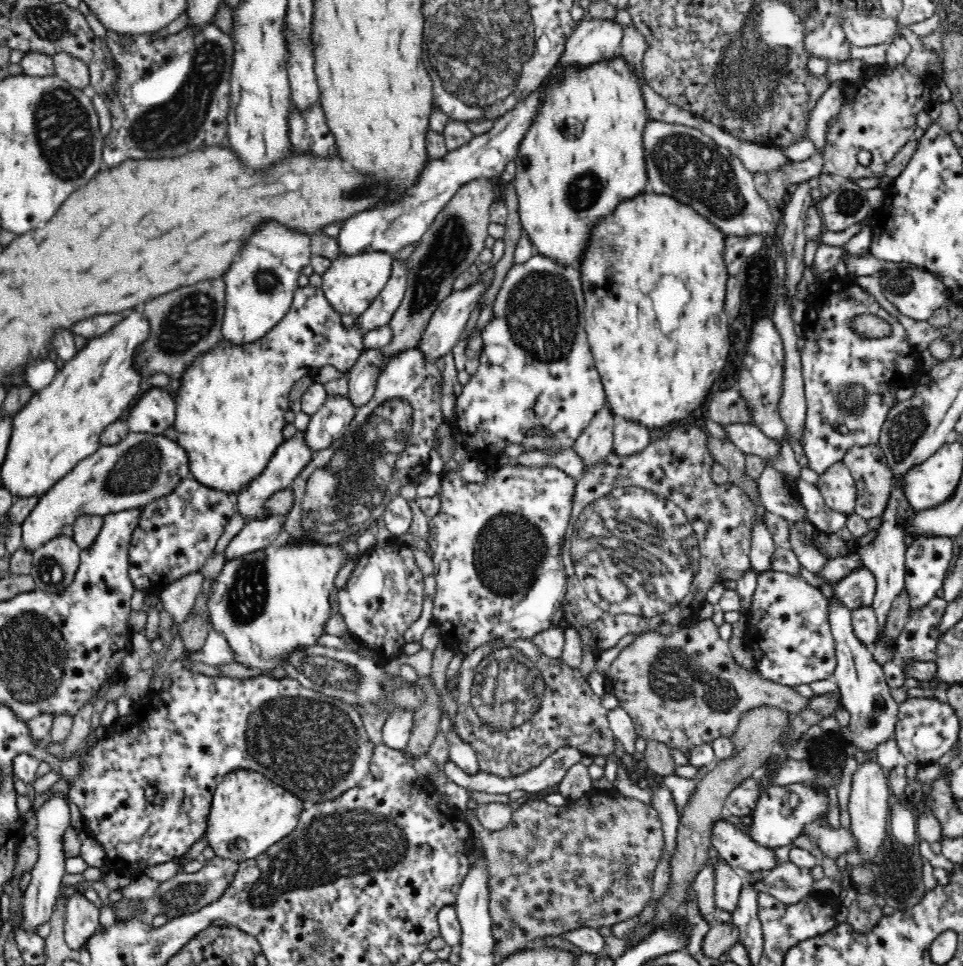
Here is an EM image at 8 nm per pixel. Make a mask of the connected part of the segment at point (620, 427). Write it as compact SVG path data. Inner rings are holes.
M615 416L614 450L621 456L642 452L651 439L651 431L644 424L622 416Z

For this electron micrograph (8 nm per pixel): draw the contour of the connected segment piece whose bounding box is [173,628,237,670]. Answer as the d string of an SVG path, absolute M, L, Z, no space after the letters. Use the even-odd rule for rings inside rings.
M212 628L206 637L204 644L193 651L182 651L180 657L174 661L173 670L176 667L185 668L200 663L215 669L236 663L236 653L230 647L226 635L222 631Z

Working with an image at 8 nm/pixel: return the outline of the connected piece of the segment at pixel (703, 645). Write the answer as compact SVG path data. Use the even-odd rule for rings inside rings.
M708 617L701 619L694 628L690 628L690 630L678 630L678 632L674 632L672 636L666 636L666 638L658 636L655 631L642 632L642 634L636 635L634 641L626 646L618 654L614 662L610 664L610 669L607 672L607 684L609 684L607 689L611 691L612 694L615 694L614 696L619 700L620 706L624 707L626 712L632 717L635 731L644 739L658 740L668 745L668 748L678 748L680 752L686 752L689 748L707 744L713 738L729 737L736 730L742 715L749 710L758 708L758 706L773 706L774 708L781 709L788 714L796 714L798 711L801 711L801 708L808 702L806 697L796 693L796 691L793 691L789 686L772 682L770 679L762 677L762 675L760 675L754 668L748 670L748 668L744 668L744 666L737 664L732 658L727 640L723 640L720 637L717 627L718 626L716 626L712 619Z

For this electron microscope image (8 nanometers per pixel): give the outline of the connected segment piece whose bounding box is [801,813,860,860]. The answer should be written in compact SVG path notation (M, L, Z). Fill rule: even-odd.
M822 813L806 823L802 827L801 835L817 844L817 848L826 859L836 860L842 854L860 853L858 839L854 837L851 828L846 828L841 823L836 827L830 825L826 813Z

